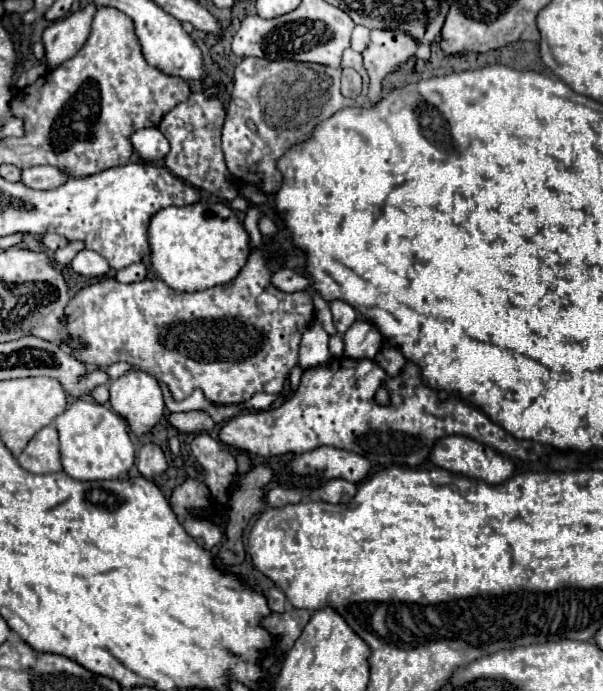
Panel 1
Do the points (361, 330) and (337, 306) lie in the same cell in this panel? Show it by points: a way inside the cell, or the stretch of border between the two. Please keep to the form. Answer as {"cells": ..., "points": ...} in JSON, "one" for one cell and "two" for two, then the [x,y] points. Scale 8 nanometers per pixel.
{"cells":"two","points":[[342,335],[344,335],[348,331],[348,328],[352,327],[352,324],[354,324],[358,317]]}

